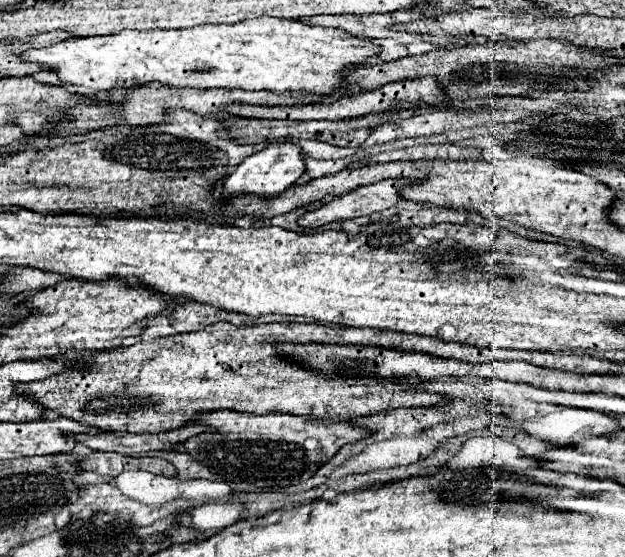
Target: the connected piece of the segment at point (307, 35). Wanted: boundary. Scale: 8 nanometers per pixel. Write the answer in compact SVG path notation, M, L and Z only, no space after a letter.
M256 17L234 25L212 23L190 29L150 31L124 29L106 37L74 37L44 49L28 49L18 57L48 67L62 83L96 91L156 81L180 89L300 89L326 95L340 87L340 71L358 67L376 53L378 47L374 43L340 29L312 27L294 19Z

